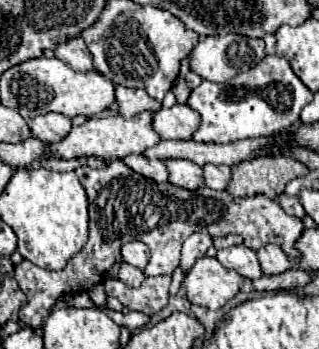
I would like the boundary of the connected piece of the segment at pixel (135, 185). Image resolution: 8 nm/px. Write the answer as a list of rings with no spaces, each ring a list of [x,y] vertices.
[[[114,160],[110,162],[106,168],[76,168],[76,174],[82,182],[82,186],[86,188],[86,194],[88,194],[88,212],[90,212],[90,238],[86,242],[86,246],[68,262],[68,266],[60,272],[52,272],[52,270],[44,270],[28,260],[22,260],[18,266],[16,266],[16,280],[18,280],[18,286],[22,288],[22,292],[26,294],[28,302],[20,308],[20,320],[24,324],[28,324],[30,328],[42,328],[44,322],[46,322],[46,316],[50,314],[52,306],[62,298],[62,294],[66,292],[84,292],[84,290],[90,290],[94,284],[102,282],[104,280],[104,274],[108,272],[108,268],[120,260],[120,246],[130,242],[130,240],[140,240],[144,244],[148,244],[150,252],[152,252],[152,262],[148,262],[144,274],[146,276],[160,276],[160,274],[172,274],[174,268],[180,264],[180,250],[182,250],[182,244],[184,240],[192,234],[192,232],[206,232],[210,236],[226,236],[226,234],[240,234],[244,238],[244,246],[252,248],[252,250],[258,250],[260,246],[264,244],[278,244],[288,256],[296,258],[298,252],[294,250],[294,242],[296,238],[302,234],[302,222],[300,218],[296,216],[288,216],[280,206],[278,202],[274,202],[272,198],[268,196],[252,196],[252,198],[234,198],[230,196],[228,192],[216,192],[216,190],[210,190],[206,186],[202,188],[196,188],[196,190],[184,190],[184,188],[178,188],[170,182],[154,182],[154,180],[148,180],[140,174],[136,174],[134,170],[130,170],[122,160]]]

